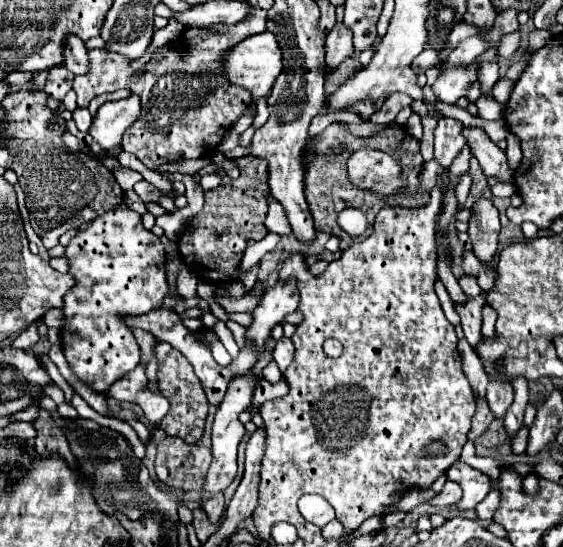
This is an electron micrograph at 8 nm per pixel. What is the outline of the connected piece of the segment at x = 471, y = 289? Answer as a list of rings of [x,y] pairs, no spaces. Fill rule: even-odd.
[[[464,275],[459,280],[459,285],[461,286],[464,293],[468,296],[477,296],[481,293],[481,290],[477,283],[477,278]]]

